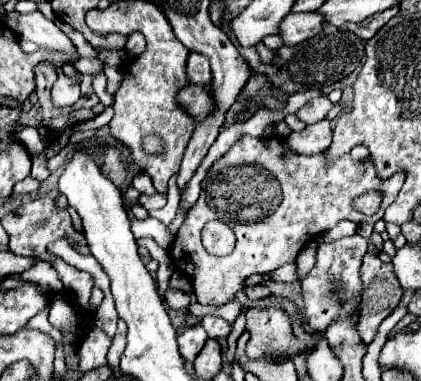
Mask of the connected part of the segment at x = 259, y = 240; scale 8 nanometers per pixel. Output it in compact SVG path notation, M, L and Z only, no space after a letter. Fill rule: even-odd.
M243 137L209 169L201 185L201 197L181 225L169 255L177 269L191 275L201 305L223 305L243 287L249 275L269 273L285 263L293 263L315 235L335 227L341 219L373 225L395 201L401 187L403 173L381 179L371 161L357 163L349 155L343 155L333 167L325 167L321 155L305 157L291 153L285 139ZM373 189L381 193L381 207L379 213L367 217L353 207L353 201ZM233 217L249 217L249 221ZM211 219L229 223L237 233L237 245L229 257L209 255L201 245L201 229Z

